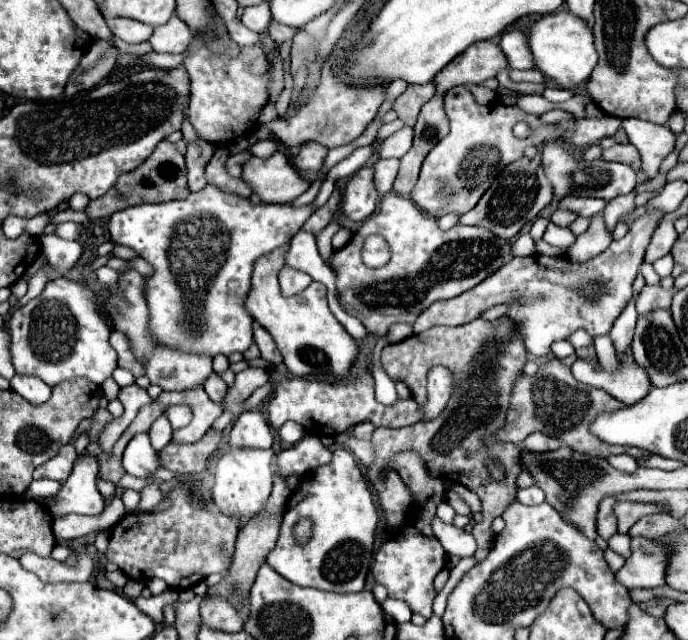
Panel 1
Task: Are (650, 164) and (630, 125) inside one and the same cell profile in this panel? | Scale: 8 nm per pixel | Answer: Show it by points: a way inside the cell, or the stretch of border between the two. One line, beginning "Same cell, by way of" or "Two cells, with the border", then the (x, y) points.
Same cell, by way of (641, 145)

